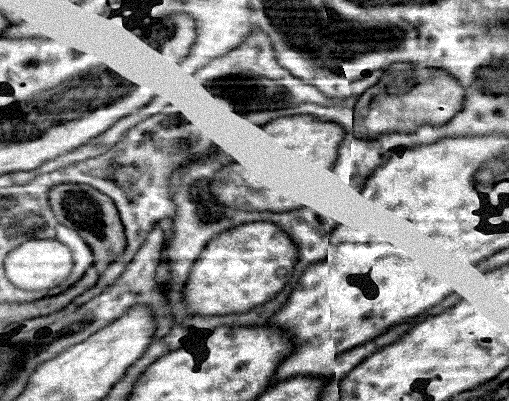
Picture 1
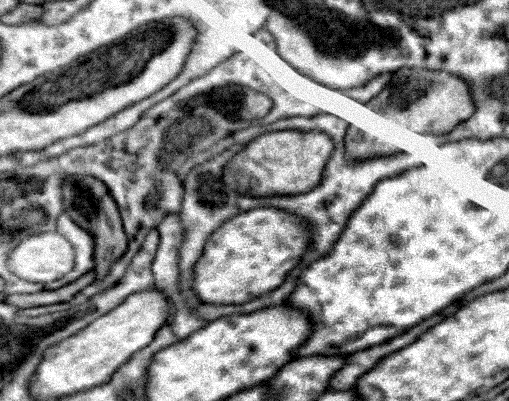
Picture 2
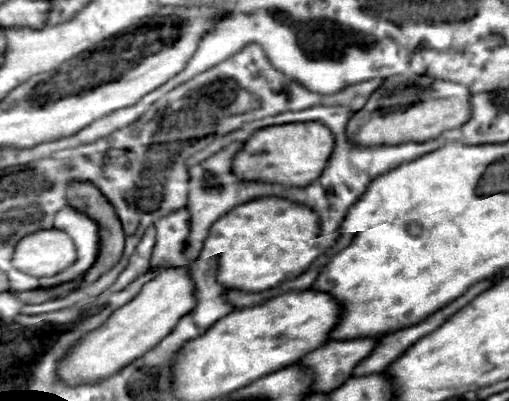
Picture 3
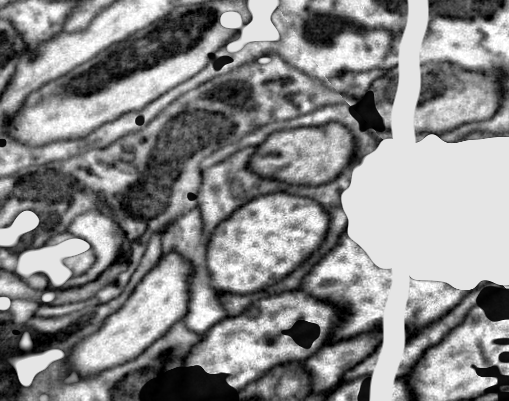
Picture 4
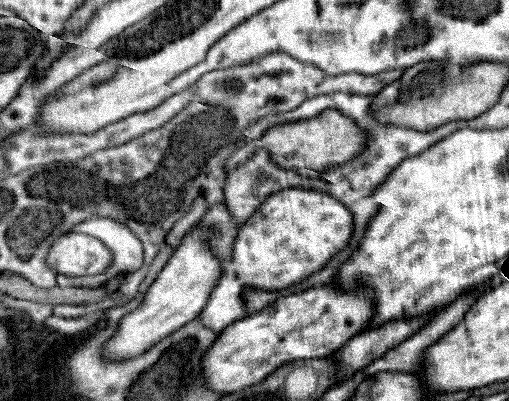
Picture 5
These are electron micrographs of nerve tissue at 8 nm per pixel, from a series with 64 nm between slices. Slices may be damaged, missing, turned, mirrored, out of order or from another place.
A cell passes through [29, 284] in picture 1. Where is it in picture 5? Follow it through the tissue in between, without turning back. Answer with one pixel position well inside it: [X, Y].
[74, 255]

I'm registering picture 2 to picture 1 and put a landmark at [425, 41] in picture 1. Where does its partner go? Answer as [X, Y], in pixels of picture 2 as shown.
[426, 51]

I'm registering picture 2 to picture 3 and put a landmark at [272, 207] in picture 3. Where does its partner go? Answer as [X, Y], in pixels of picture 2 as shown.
[278, 212]

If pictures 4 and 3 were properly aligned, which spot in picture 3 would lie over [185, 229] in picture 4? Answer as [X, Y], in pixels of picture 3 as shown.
[183, 227]

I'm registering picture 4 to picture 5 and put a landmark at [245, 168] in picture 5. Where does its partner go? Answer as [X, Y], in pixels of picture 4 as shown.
[232, 168]

